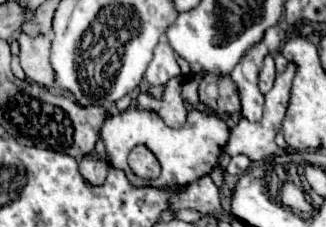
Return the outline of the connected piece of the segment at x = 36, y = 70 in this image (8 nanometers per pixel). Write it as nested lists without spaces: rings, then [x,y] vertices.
[[[20,32],[20,66],[32,82],[40,86],[54,86],[52,78],[52,66],[48,66],[48,50],[50,50],[50,38],[48,36],[28,36],[26,32]]]

